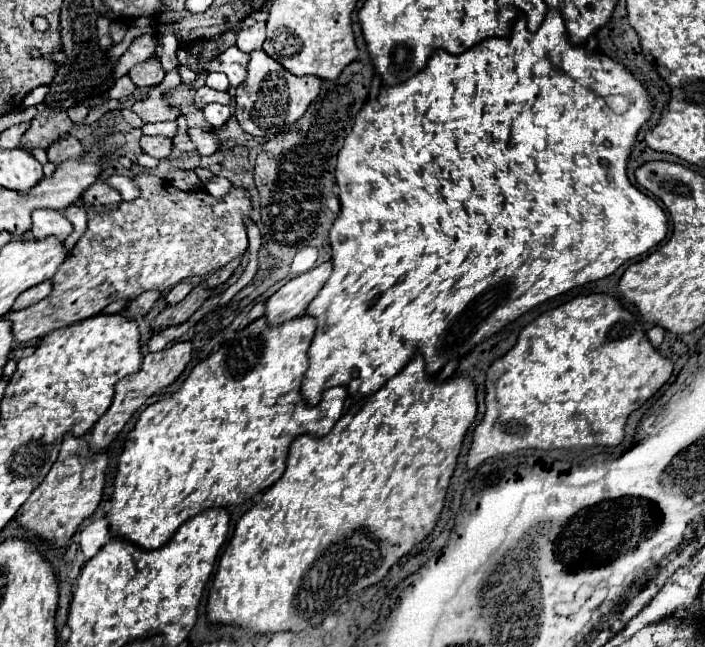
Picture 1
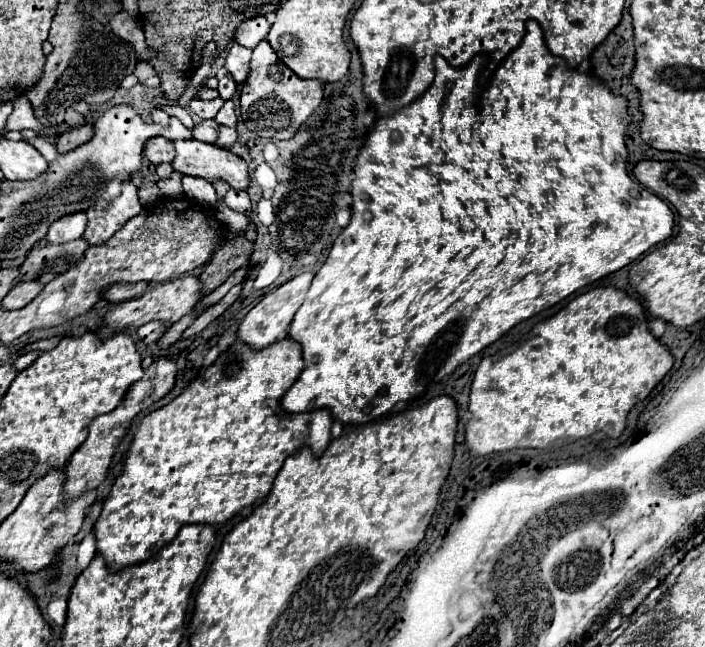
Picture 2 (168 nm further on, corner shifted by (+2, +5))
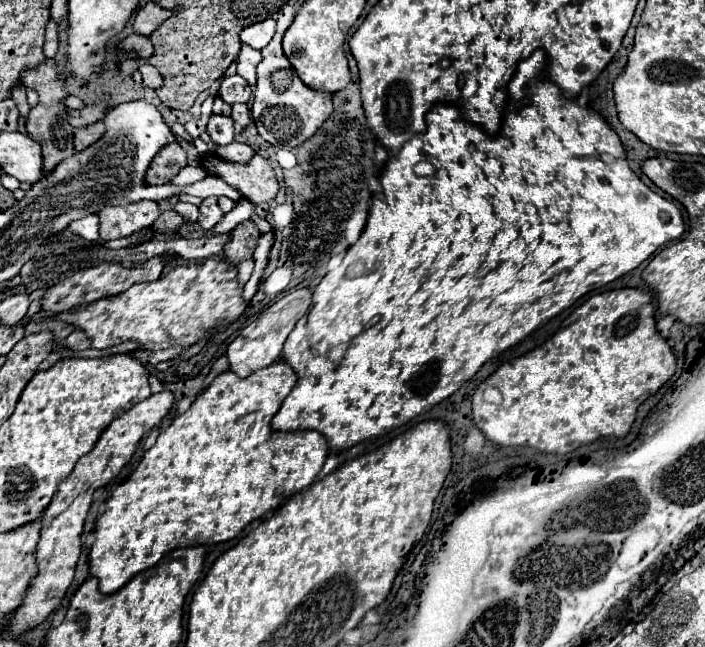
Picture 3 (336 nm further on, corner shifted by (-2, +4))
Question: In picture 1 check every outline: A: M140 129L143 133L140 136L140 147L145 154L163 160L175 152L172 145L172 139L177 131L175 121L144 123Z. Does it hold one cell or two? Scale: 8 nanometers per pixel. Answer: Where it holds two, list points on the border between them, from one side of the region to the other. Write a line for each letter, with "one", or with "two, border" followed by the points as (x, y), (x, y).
A: two, border (143, 134), (161, 134), (171, 139)

